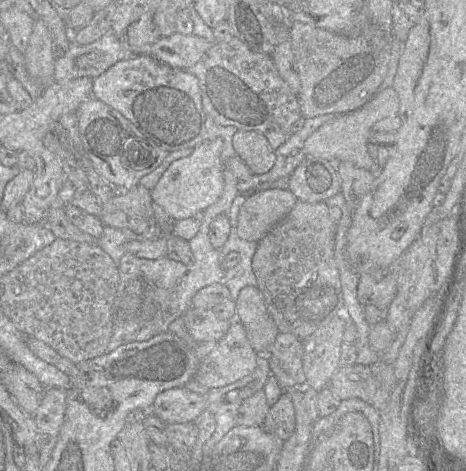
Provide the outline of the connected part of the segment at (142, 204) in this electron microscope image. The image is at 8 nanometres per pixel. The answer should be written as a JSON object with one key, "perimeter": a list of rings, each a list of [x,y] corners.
{"perimeter":[[[137,185],[125,194],[114,195],[110,202],[128,217],[141,217],[153,222],[153,200],[151,190]]]}

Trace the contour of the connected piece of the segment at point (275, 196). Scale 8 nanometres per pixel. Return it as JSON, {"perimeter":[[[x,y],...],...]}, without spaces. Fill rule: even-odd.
{"perimeter":[[[288,189],[252,192],[240,207],[237,234],[247,241],[259,242],[295,206],[297,198]]]}

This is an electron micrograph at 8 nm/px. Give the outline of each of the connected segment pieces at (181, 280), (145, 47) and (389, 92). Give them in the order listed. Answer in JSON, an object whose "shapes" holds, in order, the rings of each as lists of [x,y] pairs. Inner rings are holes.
{"shapes":[[[[205,116],[205,141],[203,142],[214,141],[217,138],[223,140],[221,161],[224,187],[219,199],[203,211],[203,220],[196,235],[187,241],[193,254],[193,262],[186,265],[167,256],[146,259],[129,253],[124,253],[121,257],[118,265],[119,284],[111,309],[112,336],[105,354],[114,351],[121,345],[145,341],[168,331],[170,323],[181,317],[191,307],[192,298],[200,289],[221,283],[225,273],[221,265],[223,260],[221,252],[224,247],[215,249],[211,245],[209,225],[216,216],[228,214],[228,210],[238,194],[238,179],[231,171],[228,162],[236,155],[233,148],[233,136],[237,131],[238,129],[234,126],[220,125],[211,116]]],[[[143,16],[130,24],[125,33],[129,55],[150,55],[152,45],[162,37],[152,16]]],[[[392,87],[378,91],[359,109],[337,115],[335,119],[323,124],[305,141],[302,148],[306,157],[317,157],[331,161],[349,161],[359,168],[372,172],[373,159],[368,153],[368,138],[373,125],[386,117],[396,116],[399,110],[399,98]]]]}

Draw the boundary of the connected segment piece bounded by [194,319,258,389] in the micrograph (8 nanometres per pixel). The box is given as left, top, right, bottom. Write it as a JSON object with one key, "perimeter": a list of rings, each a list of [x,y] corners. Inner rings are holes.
{"perimeter":[[[234,319],[225,336],[200,360],[194,379],[208,389],[227,386],[250,375],[256,368],[257,356],[243,324]]]}

